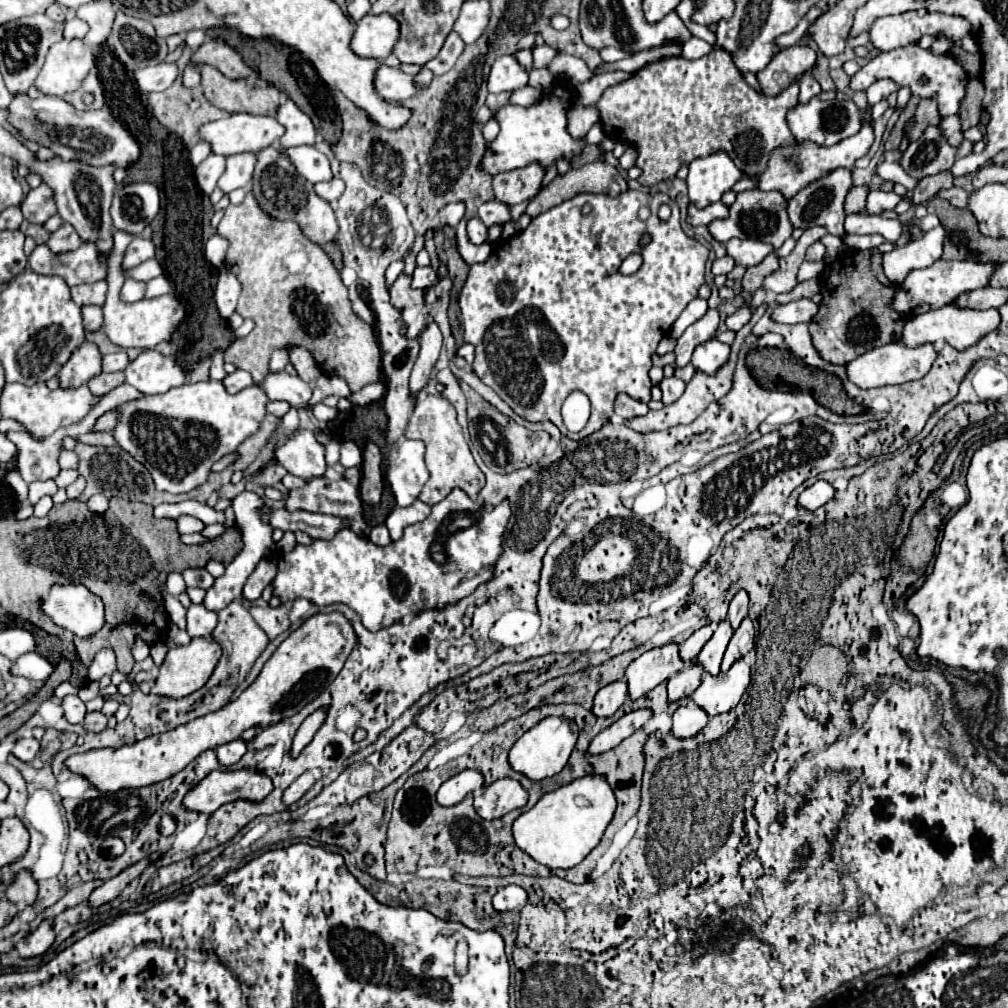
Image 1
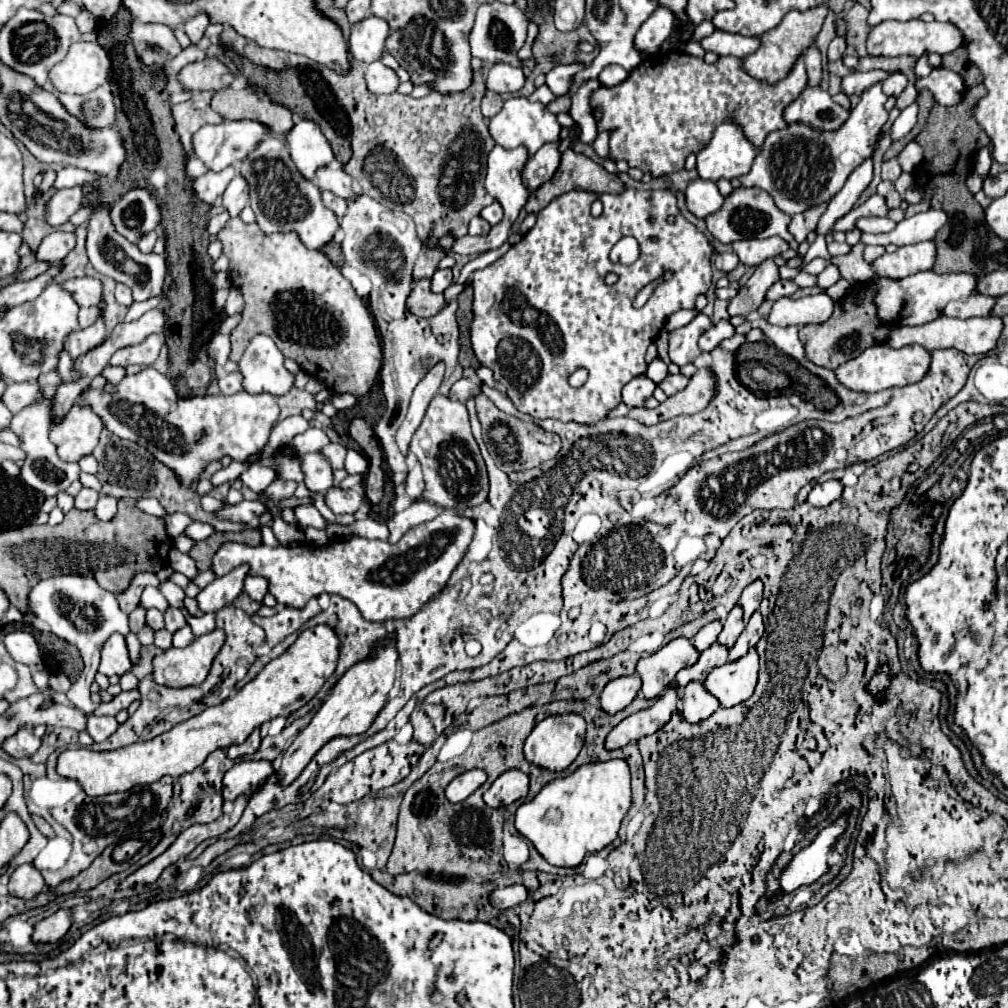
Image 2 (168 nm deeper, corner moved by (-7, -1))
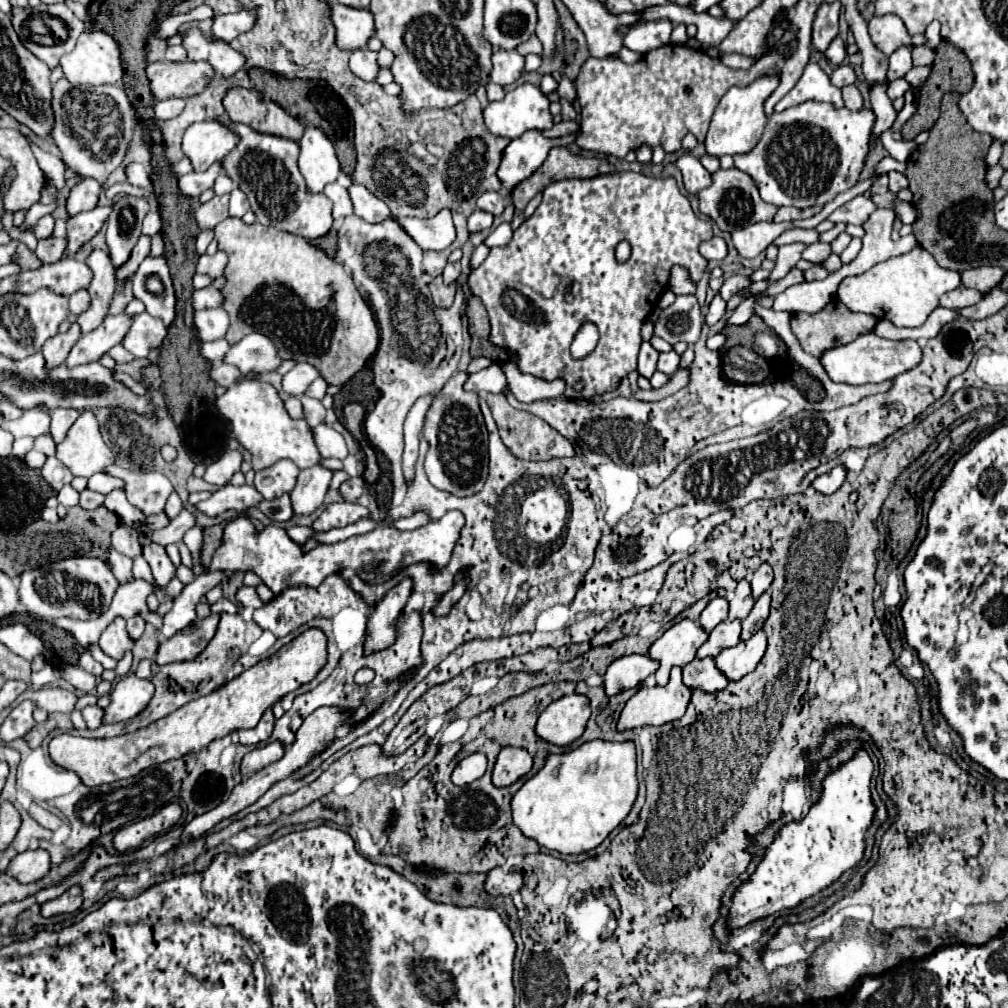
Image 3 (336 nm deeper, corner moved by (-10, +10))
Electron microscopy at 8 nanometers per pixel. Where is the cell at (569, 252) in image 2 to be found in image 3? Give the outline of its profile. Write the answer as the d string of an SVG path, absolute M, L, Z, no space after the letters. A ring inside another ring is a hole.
M616 172L616 174L608 174L608 176L596 176L596 178L588 178L588 180L578 180L578 178L572 178L572 180L560 180L560 182L552 182L544 192L542 192L542 202L540 206L536 208L536 212L524 220L524 224L514 232L514 238L510 240L510 244L502 246L502 248L492 248L488 258L476 268L470 272L470 278L468 278L468 286L472 290L472 294L480 296L482 304L486 306L488 310L488 318L490 318L490 336L488 340L494 344L494 346L500 346L500 348L506 348L514 358L516 358L516 366L522 374L532 374L540 380L556 380L556 378L562 378L566 382L566 398L568 400L590 400L592 396L600 396L600 394L606 394L606 392L612 392L620 386L622 378L626 378L630 372L636 370L636 358L638 358L638 350L640 350L640 344L642 344L642 338L640 338L640 328L644 324L644 320L648 318L650 310L654 310L656 306L656 300L660 300L662 292L670 288L670 268L674 264L680 264L682 268L686 268L690 272L690 280L692 282L698 282L708 266L708 260L698 252L700 244L710 240L714 236L712 232L712 226L710 222L706 220L700 220L688 198L680 194L678 186L676 186L676 180L674 178L652 178L652 176L644 176L644 174L636 174L636 172ZM622 240L628 240L630 246L632 246L632 256L624 262L624 264L618 264L616 258L614 258L614 248L618 246L618 242ZM584 324L596 324L598 326L598 332L600 332L600 340L598 340L598 346L596 350L582 362L574 362L572 356L570 356L570 344L574 340L574 336L578 334L578 330L584 326ZM574 380L584 380L584 390L582 392L574 392L572 390L572 384Z

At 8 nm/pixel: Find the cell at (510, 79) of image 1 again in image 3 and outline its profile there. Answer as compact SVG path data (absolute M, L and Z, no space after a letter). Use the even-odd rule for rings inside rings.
M496 50L492 54L492 82L500 86L508 86L516 82L524 72L524 56L520 56L516 50L514 52L504 52Z

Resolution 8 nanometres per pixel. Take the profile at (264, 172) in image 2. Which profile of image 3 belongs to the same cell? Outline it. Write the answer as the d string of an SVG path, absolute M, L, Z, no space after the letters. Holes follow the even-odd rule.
M238 124L236 132L240 132L240 144L222 160L222 164L224 172L248 196L258 222L308 240L322 238L332 228L332 202L324 194L312 194L306 190L304 176L300 176L296 164L298 142L256 132L246 124Z

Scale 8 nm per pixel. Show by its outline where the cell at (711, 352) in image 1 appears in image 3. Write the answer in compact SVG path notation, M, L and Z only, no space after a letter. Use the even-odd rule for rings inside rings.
M716 294L714 300L712 300L712 304L710 304L710 310L706 314L706 324L708 326L714 326L724 314L726 314L726 302Z

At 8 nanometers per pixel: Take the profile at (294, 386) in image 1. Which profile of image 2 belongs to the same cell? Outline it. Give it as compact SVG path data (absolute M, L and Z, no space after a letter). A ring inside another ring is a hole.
M255 335L239 361L245 391L285 395L293 385L293 375L283 367L283 359L273 339Z

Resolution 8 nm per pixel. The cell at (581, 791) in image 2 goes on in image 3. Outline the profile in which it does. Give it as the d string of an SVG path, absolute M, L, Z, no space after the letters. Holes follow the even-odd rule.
M592 740L580 748L554 754L512 798L514 824L524 836L560 854L582 854L606 840L628 816L638 794L636 748L632 742Z

